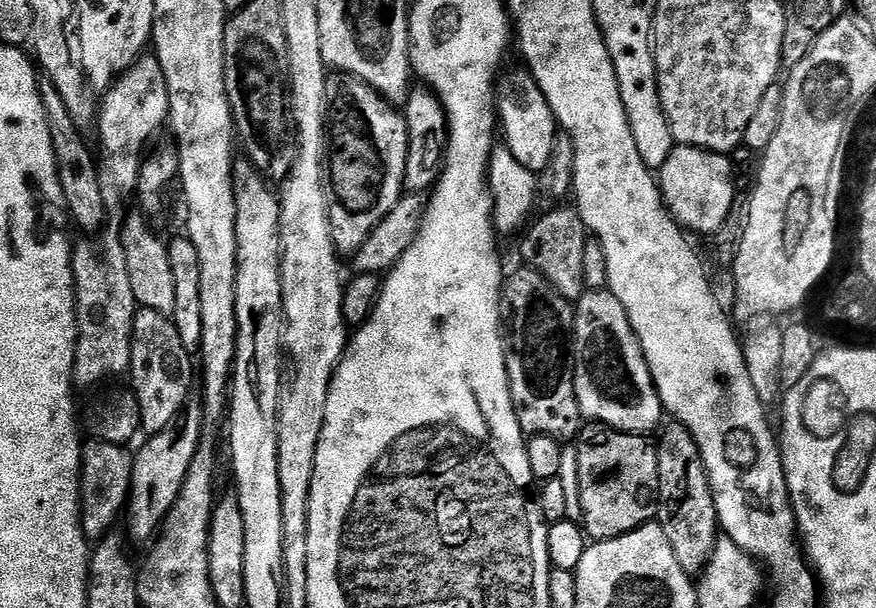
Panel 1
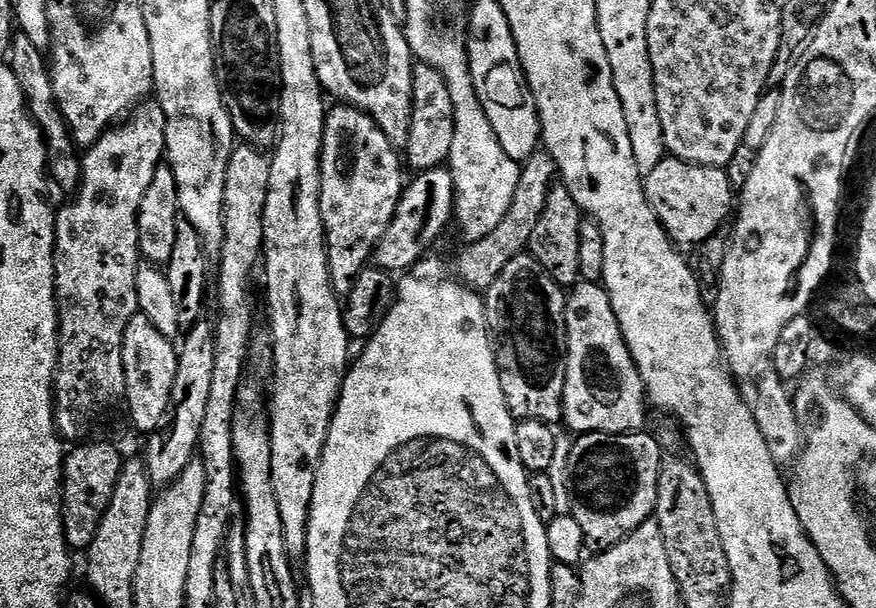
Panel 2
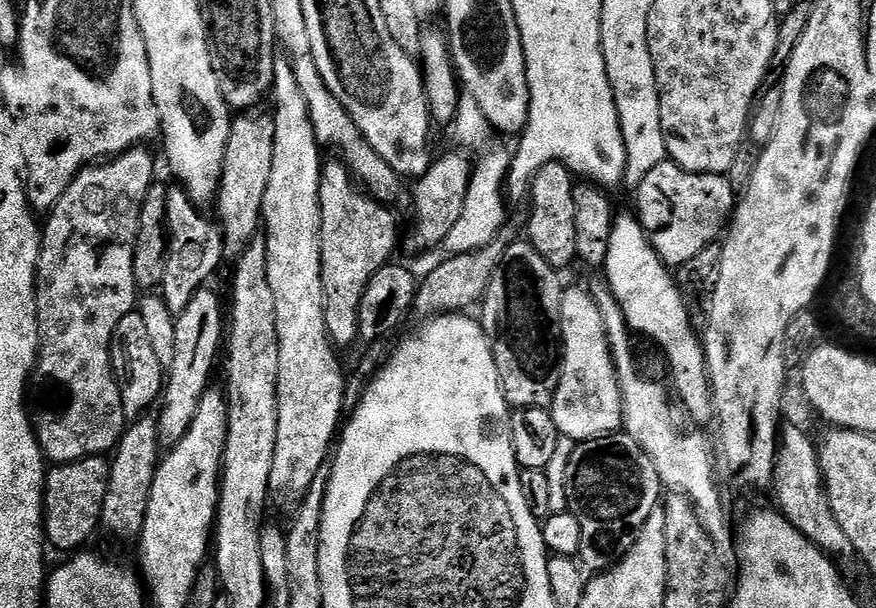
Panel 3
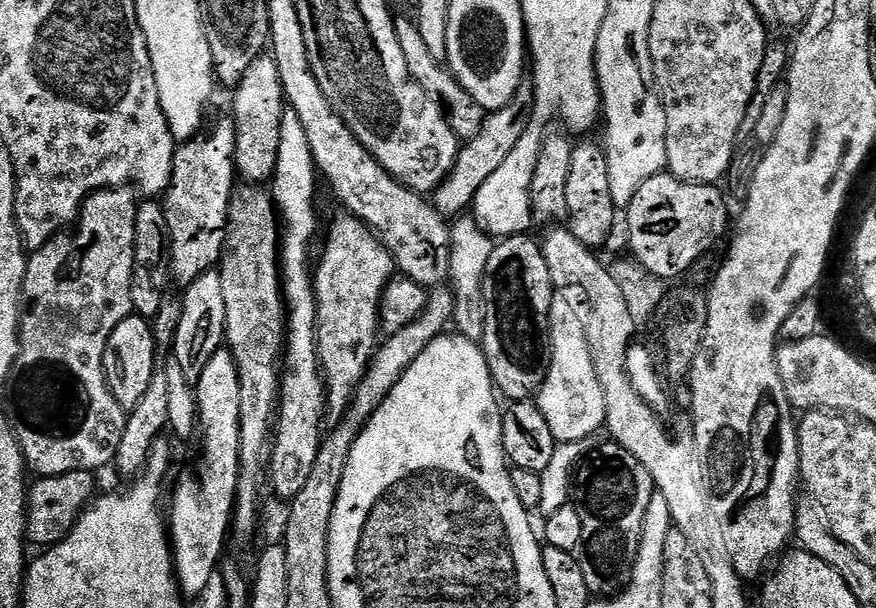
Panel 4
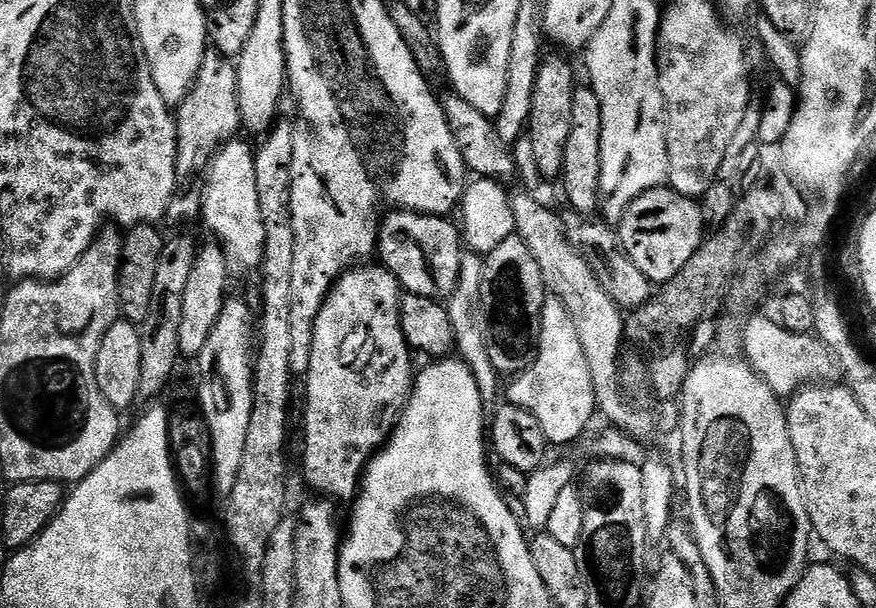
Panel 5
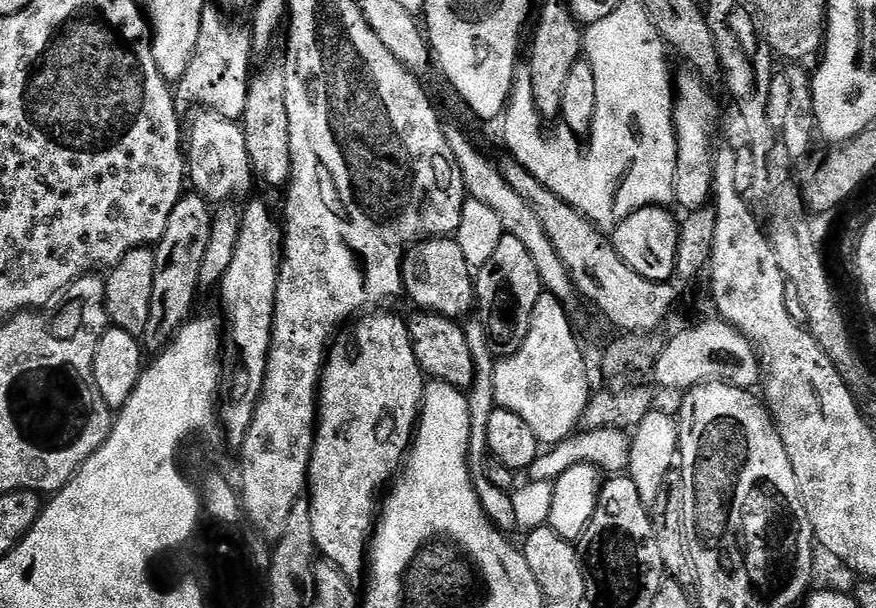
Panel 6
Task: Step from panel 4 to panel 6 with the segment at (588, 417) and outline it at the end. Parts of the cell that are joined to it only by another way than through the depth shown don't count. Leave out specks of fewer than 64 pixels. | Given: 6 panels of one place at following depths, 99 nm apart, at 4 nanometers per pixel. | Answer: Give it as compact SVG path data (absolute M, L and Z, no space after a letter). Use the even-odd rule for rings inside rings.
M541 291L538 306L534 306L534 314L530 318L530 330L526 334L526 342L513 356L506 356L496 361L494 370L494 392L499 407L510 410L534 430L541 445L553 446L563 442L581 427L580 420L588 406L588 364L584 361L584 352L576 341L578 335L573 321L568 320L568 312L564 309L565 301L553 296L551 292Z

